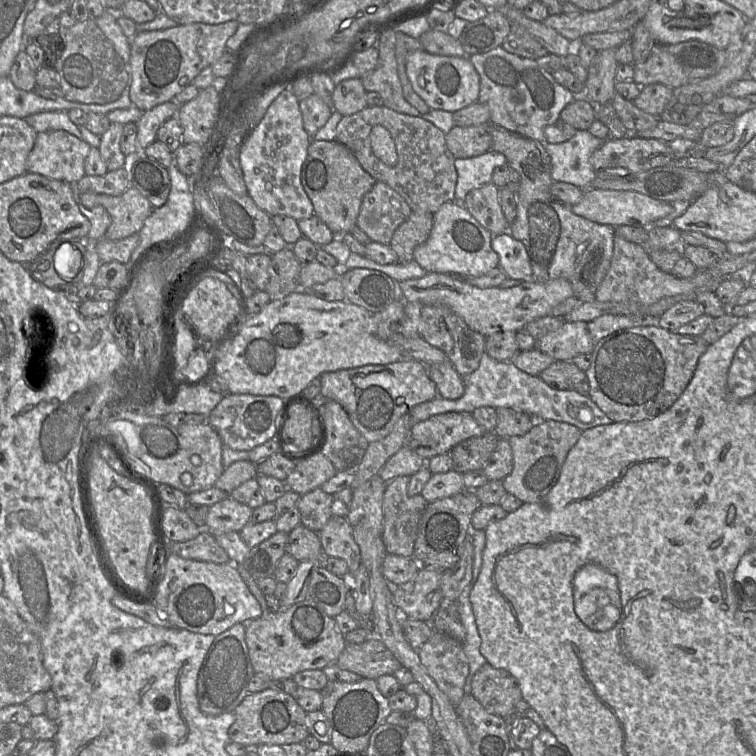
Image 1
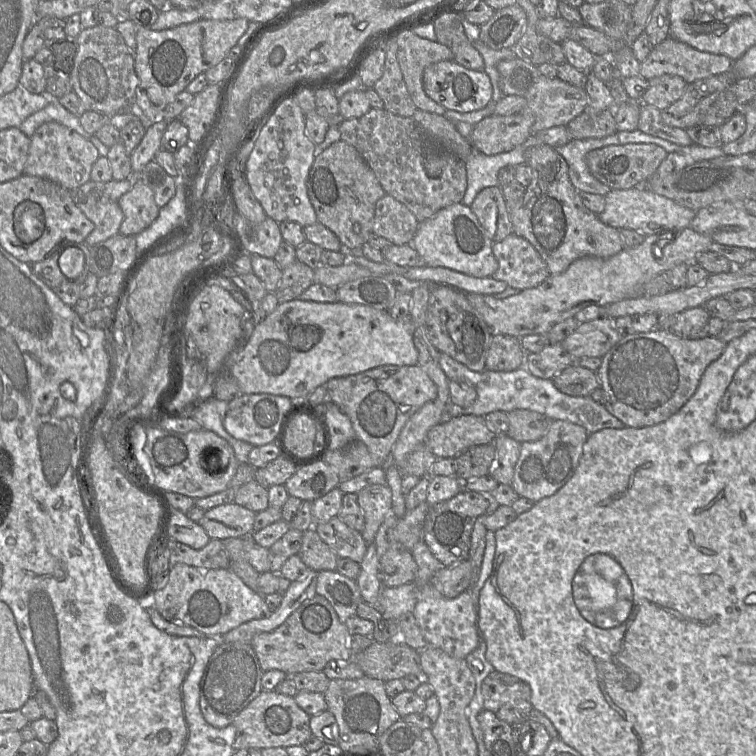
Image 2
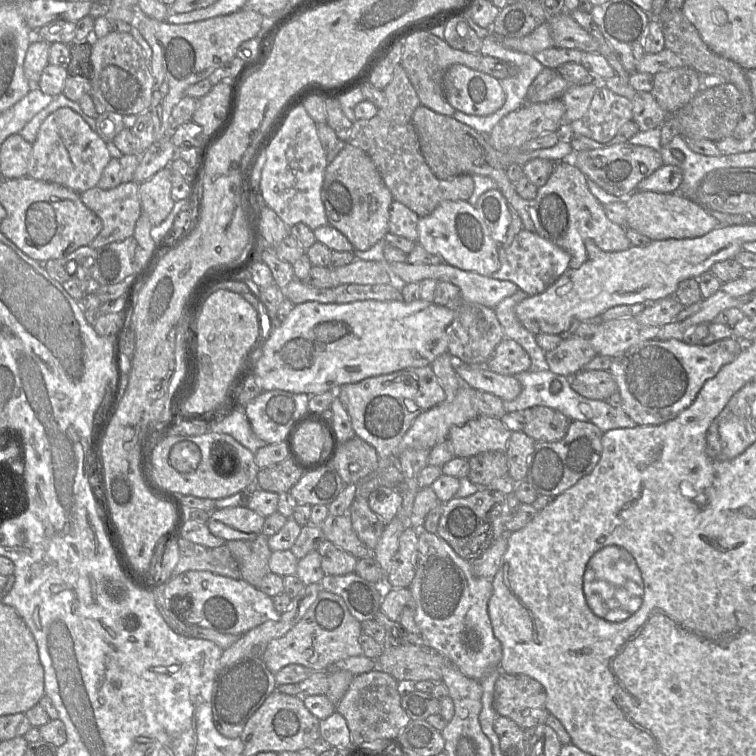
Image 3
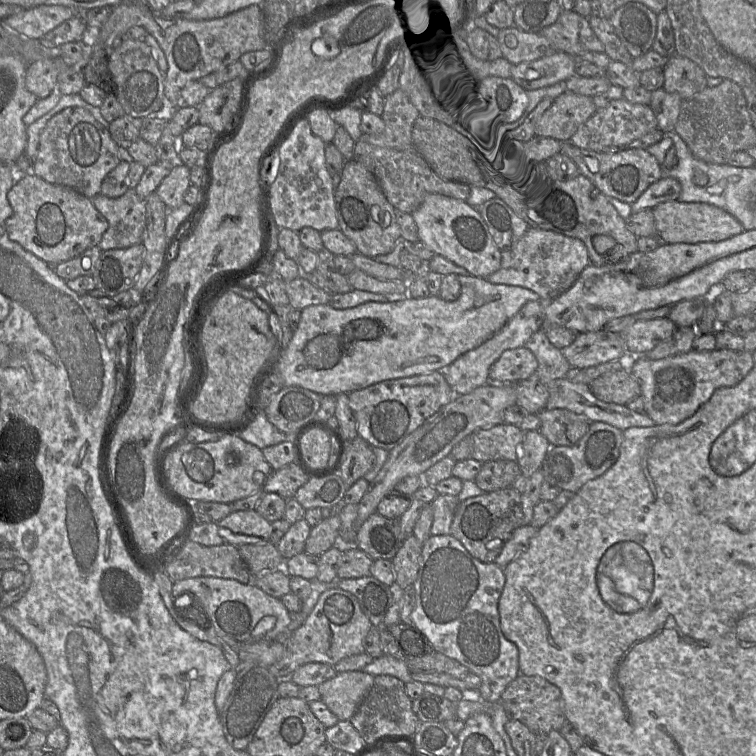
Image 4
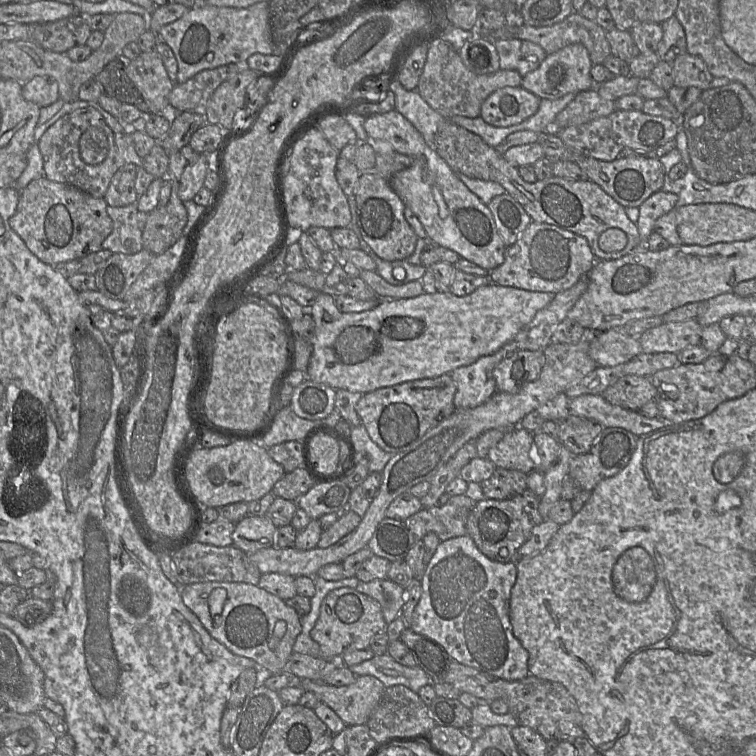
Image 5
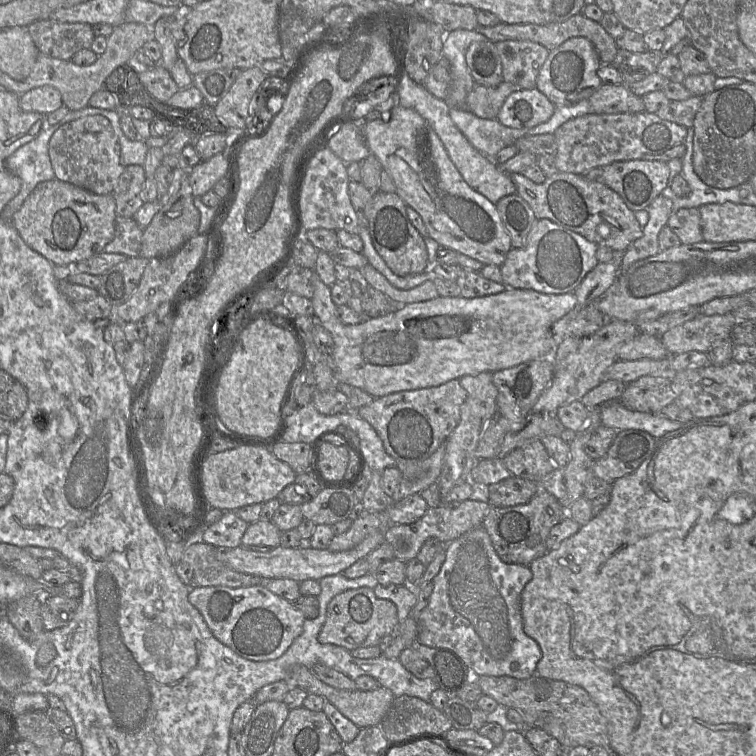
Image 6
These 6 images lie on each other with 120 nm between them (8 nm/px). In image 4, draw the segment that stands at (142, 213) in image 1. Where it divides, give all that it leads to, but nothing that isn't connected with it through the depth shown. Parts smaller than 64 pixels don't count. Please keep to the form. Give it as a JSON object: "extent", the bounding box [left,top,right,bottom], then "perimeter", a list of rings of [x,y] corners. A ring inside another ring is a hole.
{"extent":[155,162,191,210],"perimeter":[[[178,162],[156,188],[155,193],[160,197],[168,210],[172,210],[184,203],[184,193],[191,185],[190,167]]]}

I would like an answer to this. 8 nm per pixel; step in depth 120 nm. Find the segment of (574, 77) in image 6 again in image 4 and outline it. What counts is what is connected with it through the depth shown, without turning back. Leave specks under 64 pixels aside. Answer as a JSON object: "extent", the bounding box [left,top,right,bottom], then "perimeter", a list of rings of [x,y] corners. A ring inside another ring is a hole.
{"extent":[510,52,575,91],"perimeter":[[[554,52],[542,59],[517,64],[511,68],[510,78],[525,91],[537,90],[565,82],[575,75],[574,56]]]}

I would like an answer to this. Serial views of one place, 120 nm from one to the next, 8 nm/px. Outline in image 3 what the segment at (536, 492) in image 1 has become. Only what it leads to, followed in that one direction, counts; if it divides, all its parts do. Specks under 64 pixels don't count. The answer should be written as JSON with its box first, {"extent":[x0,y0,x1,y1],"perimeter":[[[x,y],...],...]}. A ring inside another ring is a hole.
{"extent":[526,421,602,497],"perimeter":[[[572,421],[566,435],[556,442],[535,442],[528,460],[526,480],[544,496],[556,497],[593,471],[602,452],[602,432],[590,422]]]}

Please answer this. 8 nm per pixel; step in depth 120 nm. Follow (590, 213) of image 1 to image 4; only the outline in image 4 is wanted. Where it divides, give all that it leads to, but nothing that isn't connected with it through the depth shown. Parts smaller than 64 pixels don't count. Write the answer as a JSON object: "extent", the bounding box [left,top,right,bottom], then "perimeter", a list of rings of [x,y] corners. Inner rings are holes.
{"extent":[652,200,744,243],"perimeter":[[[679,200],[661,203],[652,209],[657,238],[661,243],[716,242],[744,231],[741,223],[725,210],[707,203],[685,203]]]}

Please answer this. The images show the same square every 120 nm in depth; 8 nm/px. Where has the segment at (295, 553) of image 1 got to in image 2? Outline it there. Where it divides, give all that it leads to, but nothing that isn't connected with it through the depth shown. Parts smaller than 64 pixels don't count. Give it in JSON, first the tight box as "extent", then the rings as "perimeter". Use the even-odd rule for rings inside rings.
{"extent":[298,527,339,572],"perimeter":[[[314,527],[304,531],[298,555],[309,569],[318,572],[336,570],[339,560],[339,557],[321,539]]]}

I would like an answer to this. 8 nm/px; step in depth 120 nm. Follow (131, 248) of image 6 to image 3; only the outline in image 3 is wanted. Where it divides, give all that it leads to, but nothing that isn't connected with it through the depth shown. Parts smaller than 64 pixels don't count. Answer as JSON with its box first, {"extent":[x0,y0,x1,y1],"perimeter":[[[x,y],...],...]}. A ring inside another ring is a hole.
{"extent":[80,180,142,249],"perimeter":[[[131,180],[112,189],[96,186],[80,194],[84,205],[102,221],[102,229],[90,243],[91,248],[98,249],[133,235],[142,214],[138,189],[139,184]]]}

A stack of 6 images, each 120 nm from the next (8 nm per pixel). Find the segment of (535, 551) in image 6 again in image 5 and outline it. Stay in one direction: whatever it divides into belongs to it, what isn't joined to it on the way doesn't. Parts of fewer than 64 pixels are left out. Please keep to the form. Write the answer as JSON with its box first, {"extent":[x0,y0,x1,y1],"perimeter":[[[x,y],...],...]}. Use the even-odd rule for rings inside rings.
{"extent":[466,490,545,562],"perimeter":[[[525,490],[505,500],[484,499],[476,502],[468,515],[466,535],[470,536],[479,550],[490,560],[512,562],[519,548],[528,540],[532,529],[545,519],[539,512],[540,497]]]}

